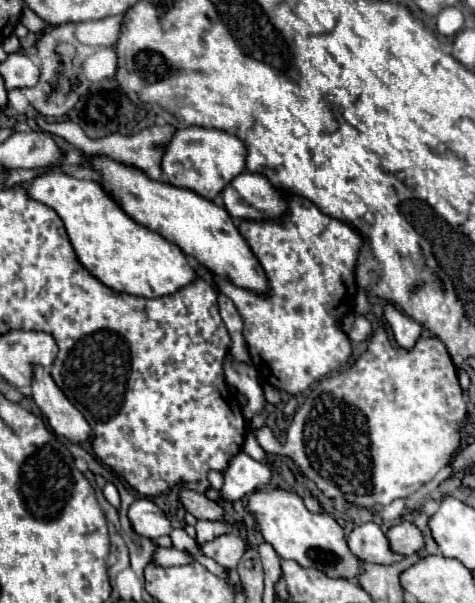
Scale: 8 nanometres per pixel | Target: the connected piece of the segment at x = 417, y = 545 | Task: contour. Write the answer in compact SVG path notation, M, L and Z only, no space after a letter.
M402 520L398 524L394 524L386 536L390 538L390 546L392 550L398 550L404 556L412 556L420 550L424 550L426 542L424 542L424 534L420 532L420 528L410 522L410 520Z

